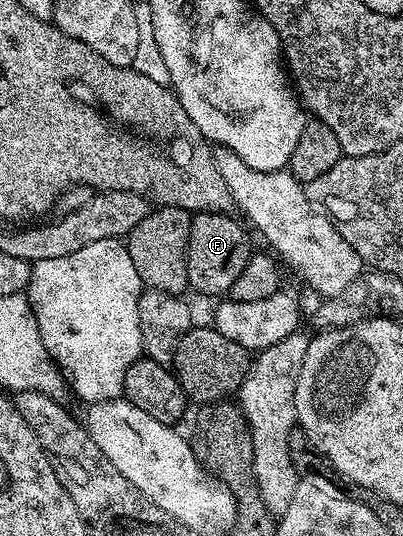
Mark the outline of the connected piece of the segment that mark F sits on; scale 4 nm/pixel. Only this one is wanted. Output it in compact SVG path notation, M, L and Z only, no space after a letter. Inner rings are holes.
M200 212L193 217L188 237L188 284L193 291L227 295L234 280L238 280L242 273L242 268L246 268L254 246L248 243L249 231L245 223L239 217L232 216L228 212Z

